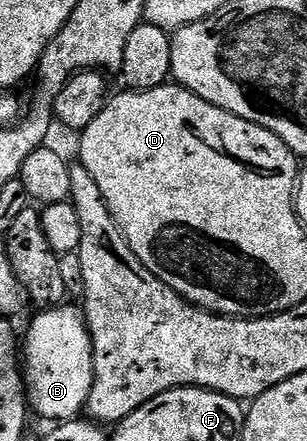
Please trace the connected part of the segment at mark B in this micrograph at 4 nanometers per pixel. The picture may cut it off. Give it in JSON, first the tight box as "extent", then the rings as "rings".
{"extent":[21,305,95,421],"rings":[[[60,305],[38,312],[39,316],[31,323],[25,335],[25,346],[21,351],[21,359],[25,364],[25,382],[30,406],[39,415],[51,421],[70,421],[87,406],[91,395],[91,387],[95,384],[95,349],[91,344],[91,329],[87,325],[87,316],[78,306]]]}

